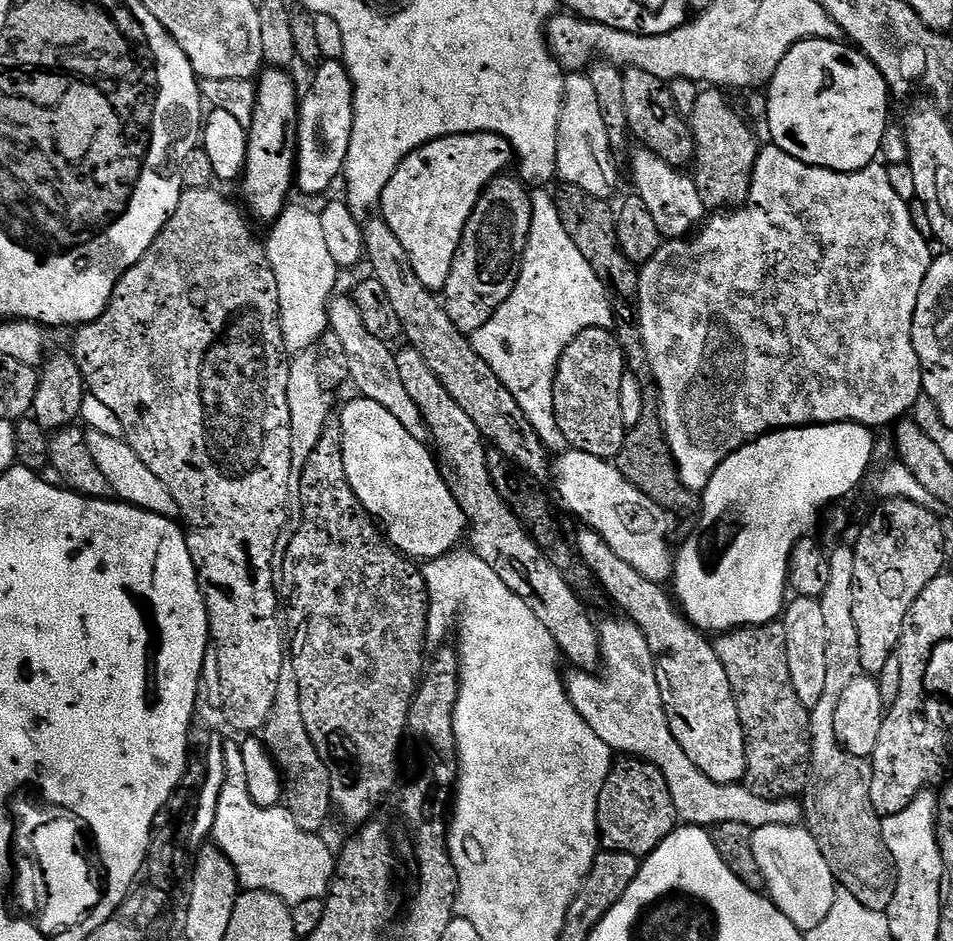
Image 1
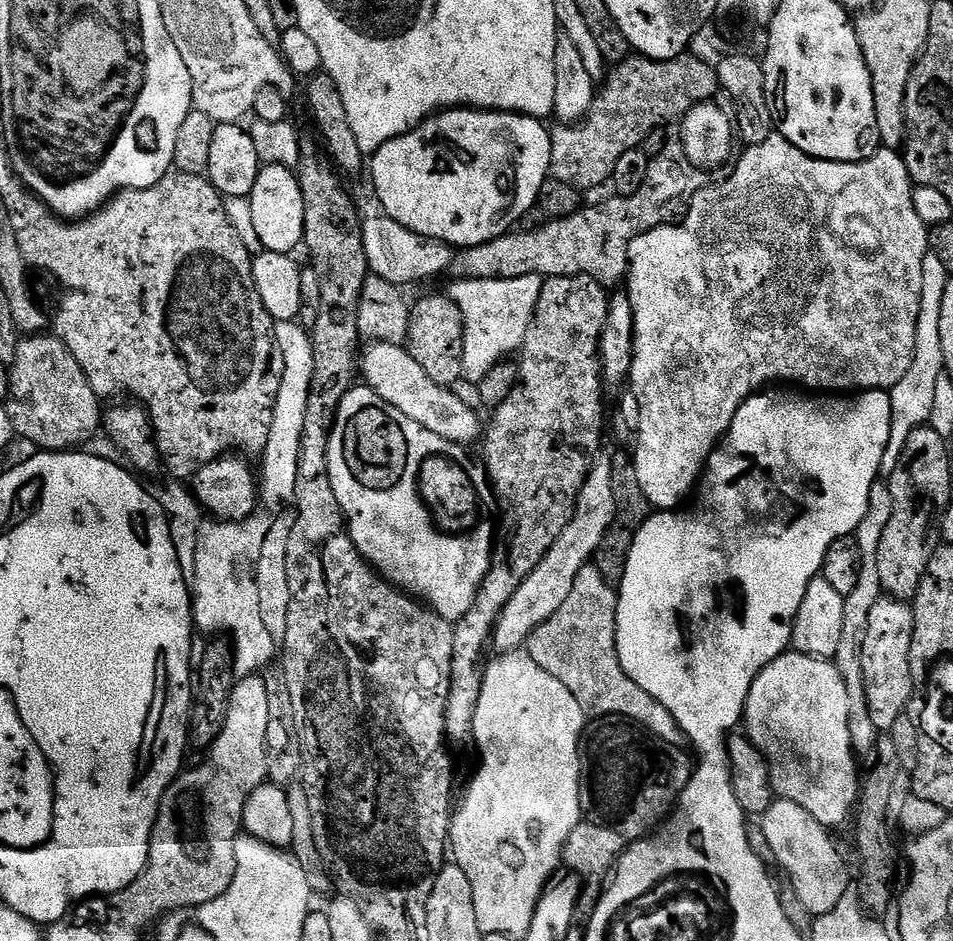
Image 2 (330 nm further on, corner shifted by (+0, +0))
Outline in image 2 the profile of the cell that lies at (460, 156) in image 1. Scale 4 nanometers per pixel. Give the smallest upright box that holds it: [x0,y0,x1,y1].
[370,108,552,250]

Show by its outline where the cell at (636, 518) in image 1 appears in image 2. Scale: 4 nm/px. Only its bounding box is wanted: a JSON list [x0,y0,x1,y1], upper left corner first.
[358,342,482,446]

